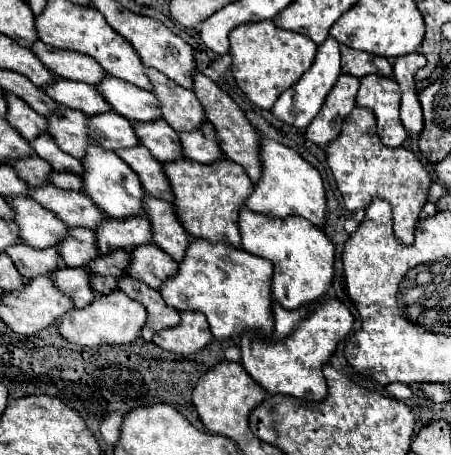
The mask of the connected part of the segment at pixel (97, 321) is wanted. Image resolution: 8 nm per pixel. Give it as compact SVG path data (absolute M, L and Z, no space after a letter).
M112 291L110 295L96 295L94 303L90 303L90 307L84 307L84 309L74 307L66 315L62 315L58 333L66 341L70 341L74 345L82 345L82 347L126 345L140 337L144 323L146 323L146 309L142 307L142 303L130 299L122 291Z

